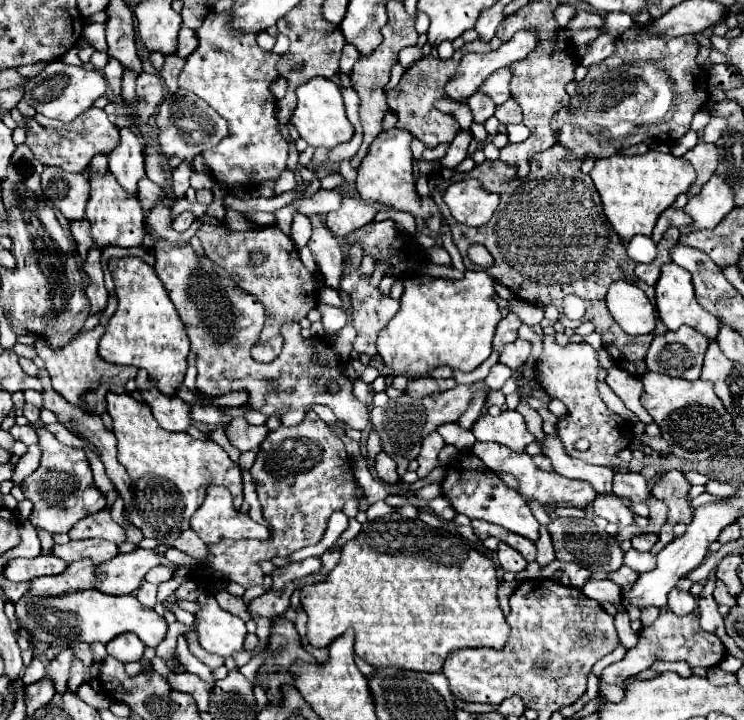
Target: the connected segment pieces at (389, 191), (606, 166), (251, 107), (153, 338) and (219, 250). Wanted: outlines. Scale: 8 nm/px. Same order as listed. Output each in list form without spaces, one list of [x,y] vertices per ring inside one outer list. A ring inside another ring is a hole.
[[[389,129],[381,131],[375,141],[371,143],[371,151],[363,159],[363,163],[357,169],[357,183],[355,189],[363,201],[375,201],[393,207],[395,211],[407,211],[413,217],[421,217],[429,229],[431,235],[439,235],[439,207],[431,197],[419,197],[415,189],[415,177],[413,177],[413,155],[411,155],[411,139],[413,135],[403,129]]]
[[[647,151],[645,155],[613,155],[609,159],[597,159],[591,169],[591,179],[601,195],[603,211],[623,241],[631,241],[635,235],[651,237],[653,225],[659,215],[671,207],[677,195],[685,193],[695,181],[695,171],[689,161],[671,153]]]
[[[209,11],[197,31],[199,47],[187,57],[187,65],[179,75],[179,87],[195,93],[229,123],[229,135],[205,155],[213,181],[227,189],[255,189],[265,181],[275,181],[287,167],[287,141],[279,133],[275,117],[277,99],[269,91],[269,85],[279,77],[275,63],[281,55],[265,53],[255,41],[257,35],[231,35],[225,27],[227,15]]]
[[[111,259],[109,271],[113,273],[119,307],[99,341],[99,355],[107,363],[147,369],[151,383],[163,395],[173,397],[183,383],[189,355],[189,337],[175,305],[171,303],[161,279],[155,275],[155,269],[141,259]]]
[[[201,225],[197,231],[197,237],[203,243],[207,257],[215,265],[225,269],[243,291],[255,295],[263,303],[267,319],[265,319],[259,341],[251,349],[251,357],[259,363],[271,363],[281,351],[281,343],[283,343],[283,337],[279,333],[281,323],[301,321],[317,305],[317,289],[313,283],[313,277],[301,263],[295,243],[275,225],[257,227],[245,233],[227,231],[223,225]],[[259,249],[267,255],[267,263],[263,263],[263,267],[259,269],[249,267],[247,263],[249,253],[259,251]]]

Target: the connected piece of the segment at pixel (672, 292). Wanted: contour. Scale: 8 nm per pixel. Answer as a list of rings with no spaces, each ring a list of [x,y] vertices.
[[[667,263],[661,269],[661,277],[655,285],[655,299],[657,299],[657,311],[659,311],[659,319],[665,323],[665,327],[669,331],[677,331],[681,325],[689,325],[693,329],[697,329],[699,333],[707,335],[709,339],[715,339],[719,333],[719,321],[701,309],[701,305],[695,301],[695,293],[693,293],[693,283],[691,283],[691,273],[687,273],[683,267],[675,265],[675,263]]]

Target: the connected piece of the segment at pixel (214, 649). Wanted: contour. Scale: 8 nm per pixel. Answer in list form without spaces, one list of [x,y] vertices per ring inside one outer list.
[[[199,595],[197,599],[199,611],[195,613],[197,619],[197,635],[199,635],[199,645],[215,655],[229,657],[235,651],[243,649],[243,639],[247,635],[245,623],[223,611],[213,595]]]

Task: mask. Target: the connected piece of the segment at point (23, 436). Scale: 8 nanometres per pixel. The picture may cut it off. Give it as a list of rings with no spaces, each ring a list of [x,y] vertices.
[[[13,425],[13,427],[9,429],[9,433],[11,433],[17,441],[23,441],[25,445],[37,443],[37,433],[35,433],[35,429],[33,429],[31,425]]]

